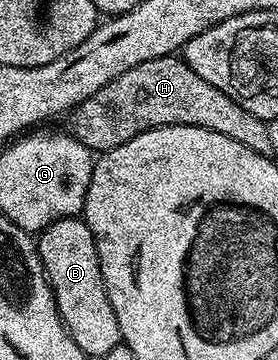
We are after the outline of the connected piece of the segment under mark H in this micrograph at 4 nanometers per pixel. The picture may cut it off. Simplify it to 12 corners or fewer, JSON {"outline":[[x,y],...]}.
{"outline":[[169,55],[137,64],[72,113],[113,150],[145,131],[203,127],[252,145],[259,122]]}

